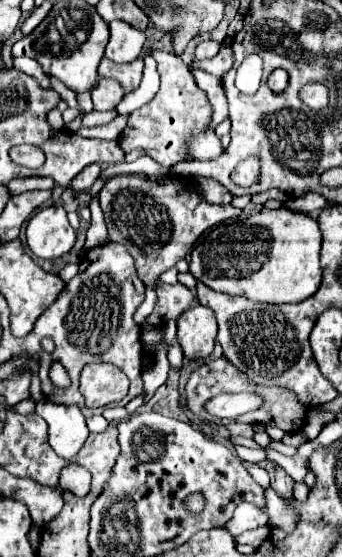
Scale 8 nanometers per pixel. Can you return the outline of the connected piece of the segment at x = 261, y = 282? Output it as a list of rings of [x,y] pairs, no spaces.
[[[288,209],[260,211],[246,219],[236,219],[232,223],[222,223],[214,227],[192,251],[190,273],[214,291],[240,295],[250,301],[260,303],[300,303],[312,297],[322,283],[320,269],[320,245],[322,235],[318,223],[306,213],[294,213]]]

